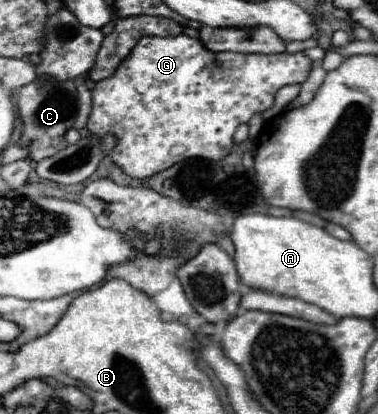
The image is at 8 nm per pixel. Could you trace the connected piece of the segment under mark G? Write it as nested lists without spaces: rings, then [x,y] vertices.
[[[179,34],[179,36],[167,36],[167,38],[159,38],[159,36],[145,36],[137,42],[137,46],[131,50],[129,58],[117,68],[117,72],[111,76],[111,78],[105,78],[105,80],[99,80],[93,88],[93,112],[89,116],[89,122],[87,122],[87,128],[91,134],[107,134],[107,132],[113,132],[119,142],[115,146],[115,150],[109,154],[109,158],[129,176],[137,176],[137,178],[149,178],[181,160],[187,160],[187,158],[205,158],[205,160],[221,160],[225,158],[231,148],[233,148],[233,134],[237,130],[239,124],[243,122],[249,122],[249,118],[255,114],[255,112],[263,112],[267,108],[271,108],[273,104],[273,98],[275,98],[275,92],[281,88],[281,86],[287,86],[287,84],[295,84],[295,82],[305,82],[305,78],[309,76],[309,70],[311,70],[311,60],[303,54],[303,52],[297,52],[297,54],[235,54],[235,52],[211,52],[207,50],[197,38],[189,38],[187,34]]]

